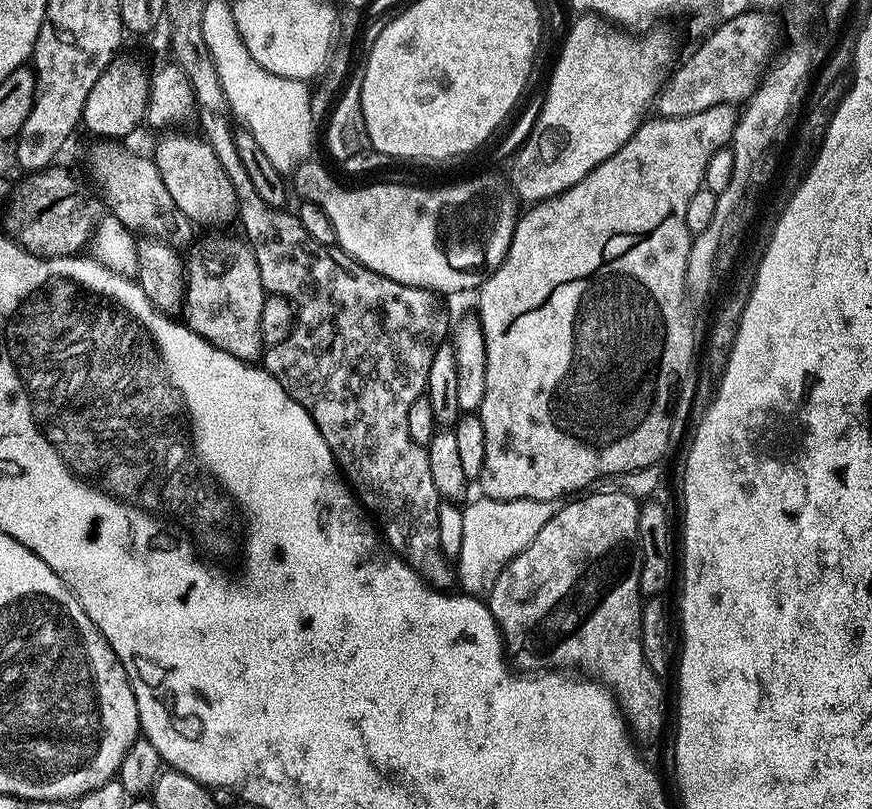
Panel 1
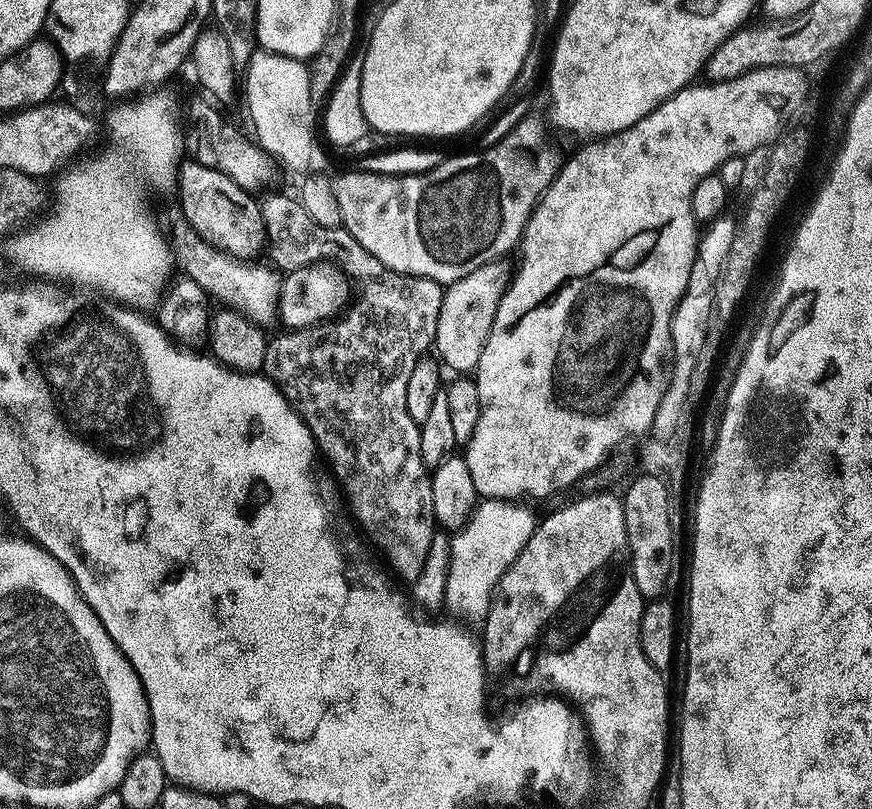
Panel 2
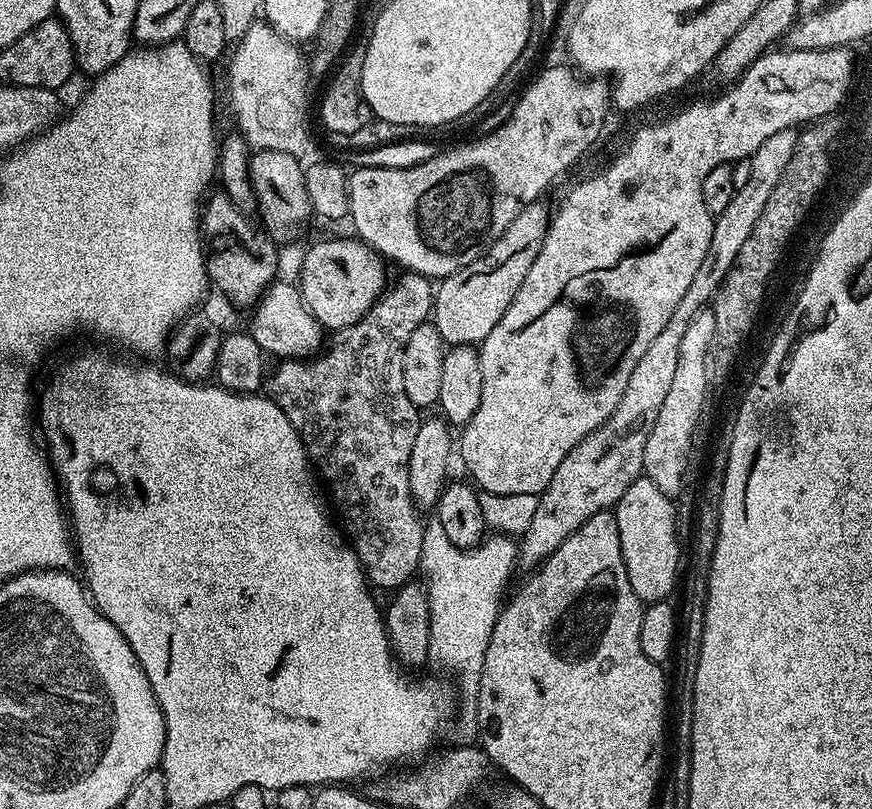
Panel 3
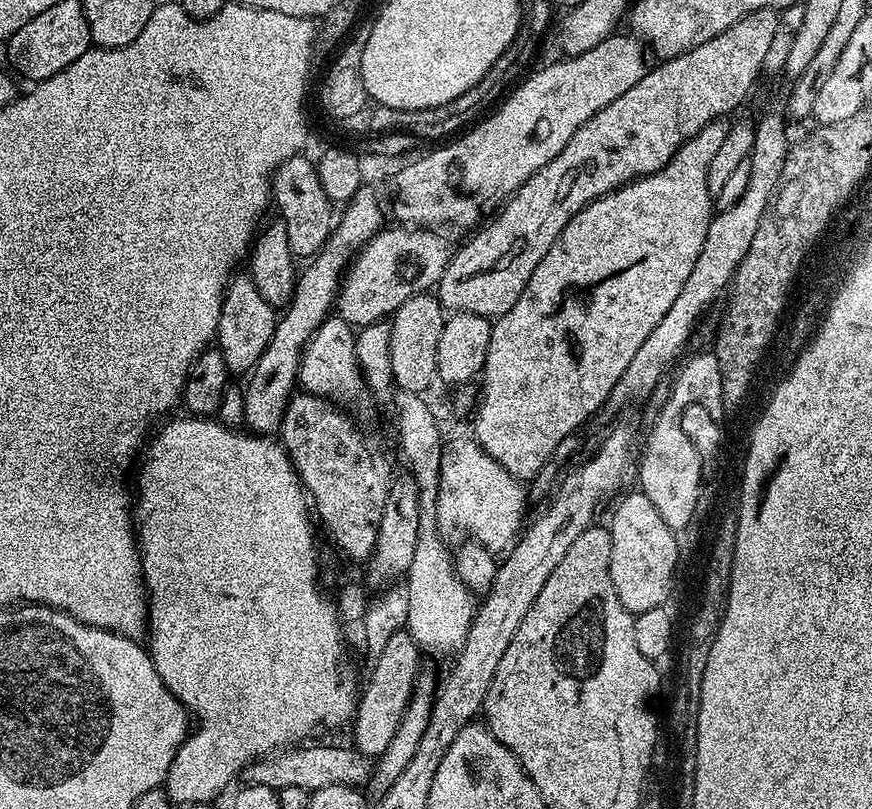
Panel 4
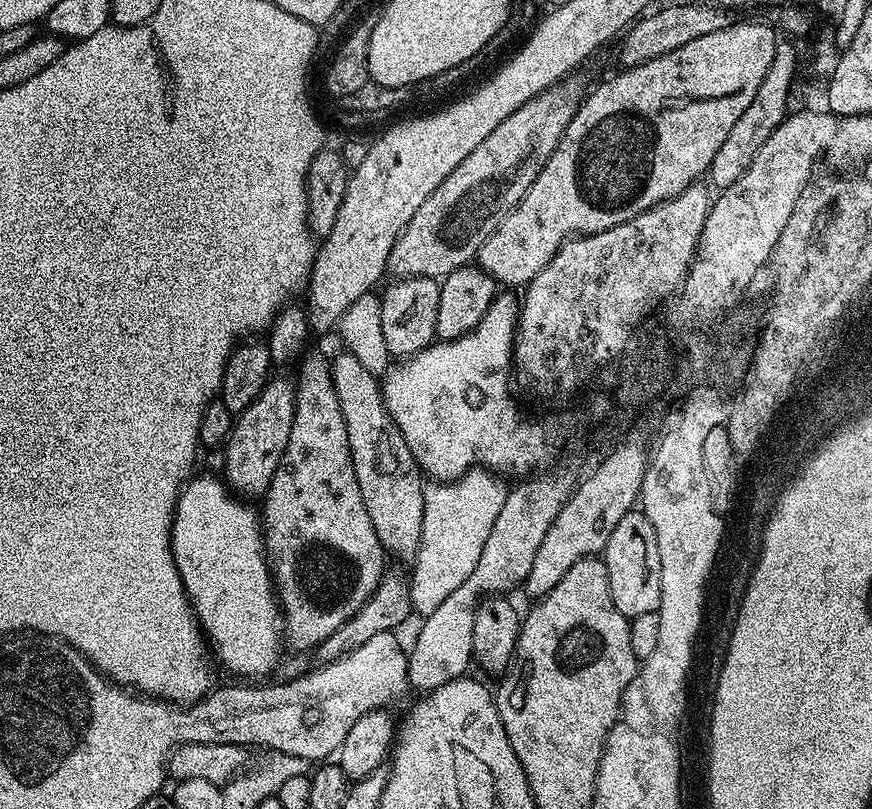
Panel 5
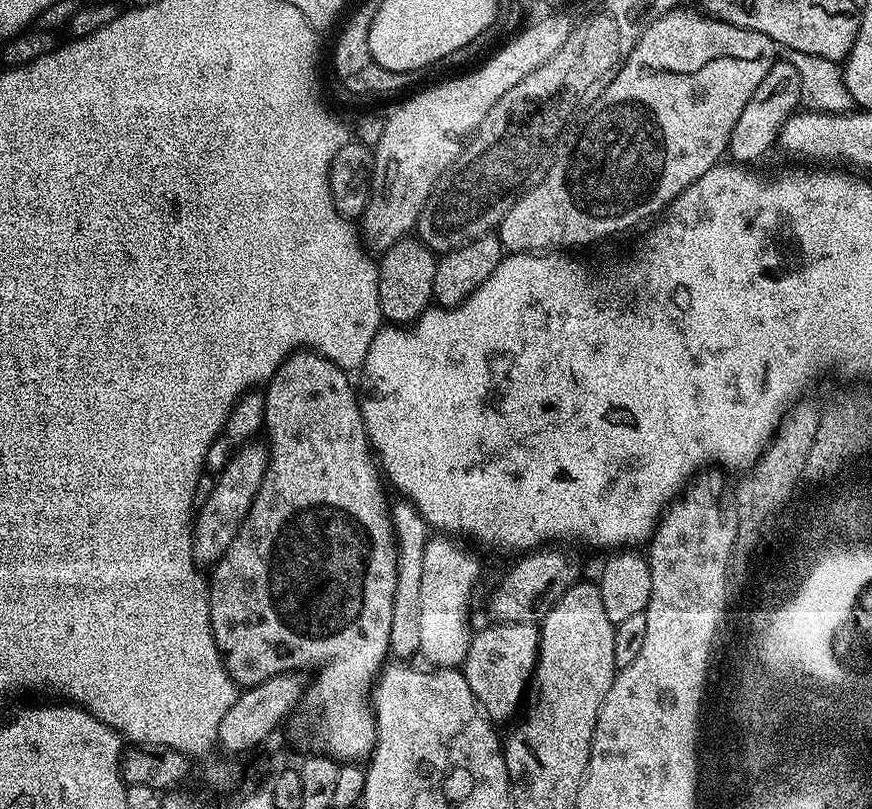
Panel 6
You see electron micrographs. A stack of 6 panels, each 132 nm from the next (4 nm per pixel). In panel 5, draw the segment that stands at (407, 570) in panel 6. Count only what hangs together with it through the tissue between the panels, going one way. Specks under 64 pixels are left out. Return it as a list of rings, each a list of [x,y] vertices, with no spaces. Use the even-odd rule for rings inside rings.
[[[340,350],[336,357],[331,357],[330,367],[334,394],[338,394],[338,406],[346,422],[346,438],[350,442],[358,490],[362,490],[362,502],[366,502],[366,514],[370,514],[370,522],[374,522],[385,553],[411,562],[416,558],[422,538],[425,477],[410,446],[406,446],[406,438],[402,438],[402,430],[398,430],[394,418],[390,418],[386,410],[377,373],[362,366],[347,350]]]

